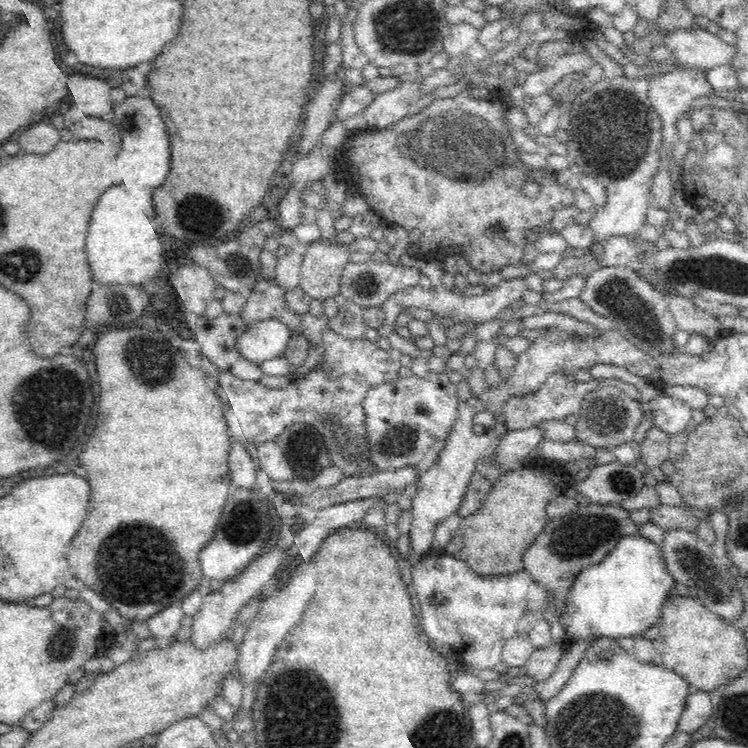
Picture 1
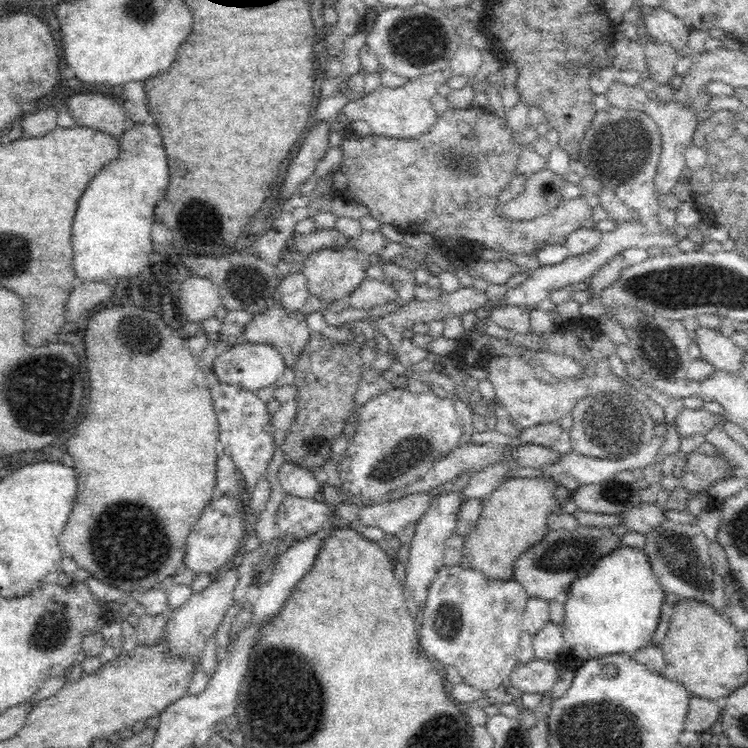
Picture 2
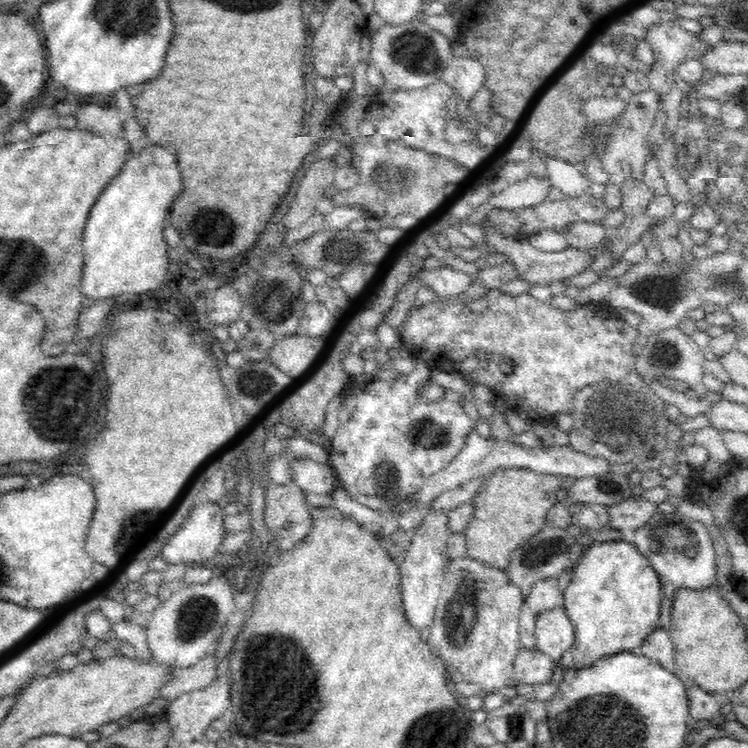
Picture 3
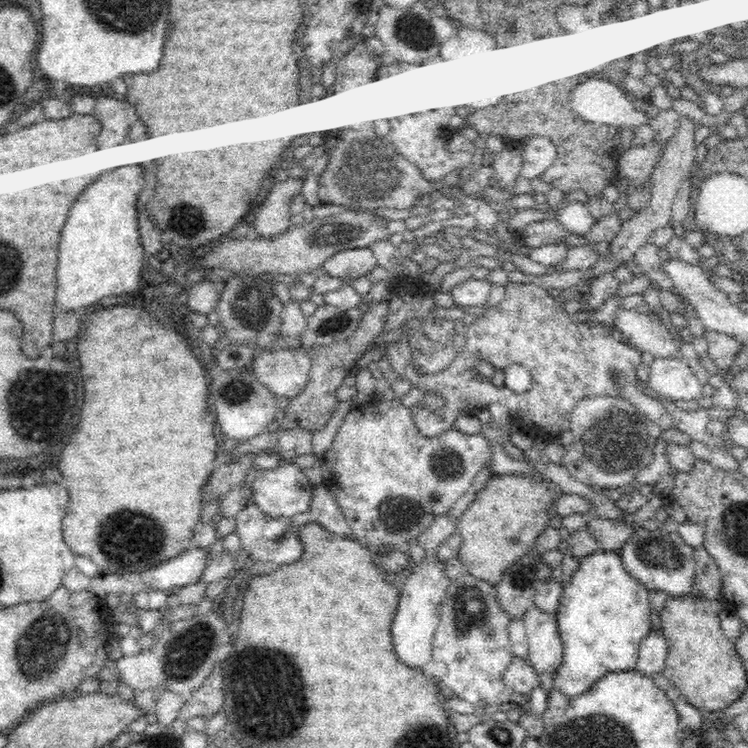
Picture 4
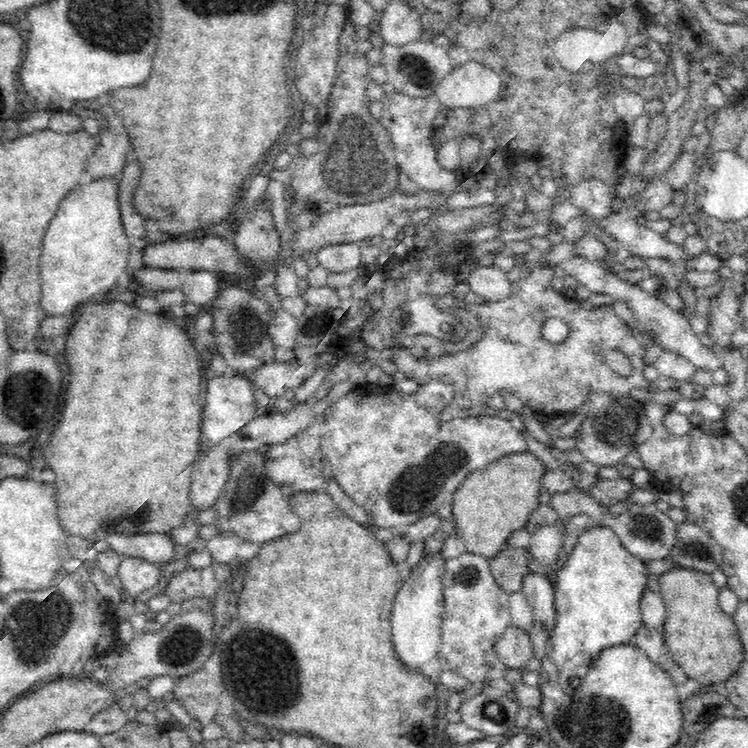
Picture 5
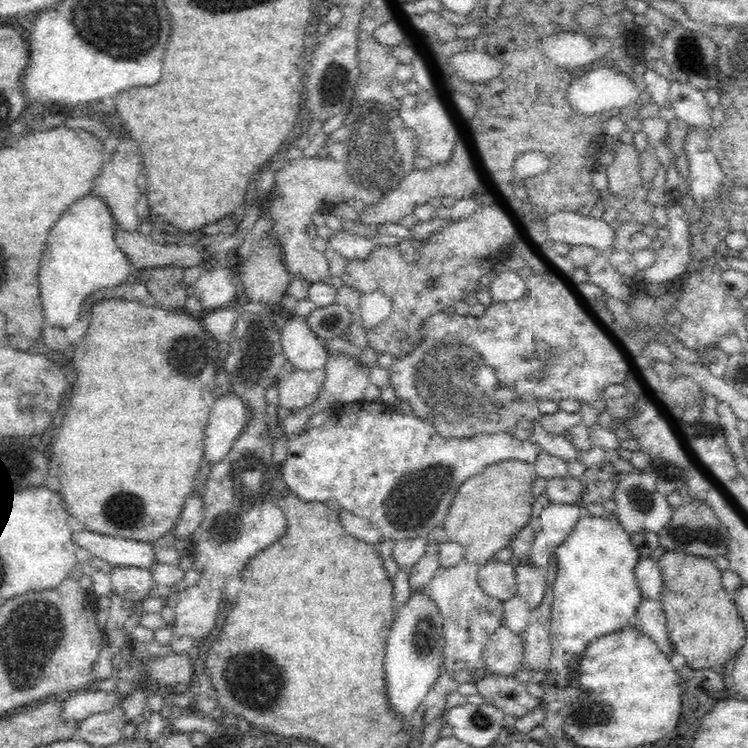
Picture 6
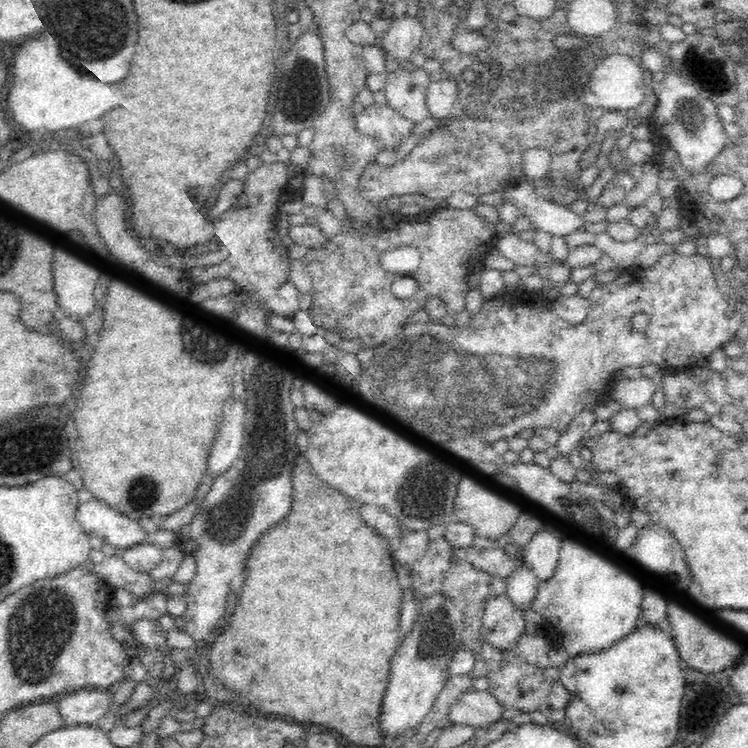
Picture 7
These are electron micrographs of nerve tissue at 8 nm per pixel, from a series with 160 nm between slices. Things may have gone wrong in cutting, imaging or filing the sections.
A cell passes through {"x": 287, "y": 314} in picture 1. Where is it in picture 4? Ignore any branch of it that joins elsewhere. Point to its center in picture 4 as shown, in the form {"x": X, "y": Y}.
{"x": 285, "y": 373}

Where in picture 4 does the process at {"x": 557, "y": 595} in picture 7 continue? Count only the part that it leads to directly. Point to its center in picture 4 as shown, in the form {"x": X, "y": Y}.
{"x": 603, "y": 614}

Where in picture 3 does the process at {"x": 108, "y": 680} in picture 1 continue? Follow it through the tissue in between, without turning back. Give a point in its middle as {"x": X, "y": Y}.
{"x": 69, "y": 704}

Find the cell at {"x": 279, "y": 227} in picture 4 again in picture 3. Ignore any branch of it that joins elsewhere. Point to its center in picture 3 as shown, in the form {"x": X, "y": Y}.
{"x": 308, "y": 200}

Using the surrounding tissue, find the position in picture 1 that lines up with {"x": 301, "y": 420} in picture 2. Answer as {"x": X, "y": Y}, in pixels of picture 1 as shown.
{"x": 294, "y": 408}

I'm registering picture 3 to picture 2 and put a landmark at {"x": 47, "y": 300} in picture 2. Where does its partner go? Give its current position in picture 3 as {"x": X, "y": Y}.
{"x": 68, "y": 310}

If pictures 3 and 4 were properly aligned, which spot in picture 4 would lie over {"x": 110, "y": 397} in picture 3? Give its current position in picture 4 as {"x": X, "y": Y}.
{"x": 90, "y": 398}

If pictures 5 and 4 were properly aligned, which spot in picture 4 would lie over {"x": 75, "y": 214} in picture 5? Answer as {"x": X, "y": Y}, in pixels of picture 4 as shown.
{"x": 84, "y": 217}

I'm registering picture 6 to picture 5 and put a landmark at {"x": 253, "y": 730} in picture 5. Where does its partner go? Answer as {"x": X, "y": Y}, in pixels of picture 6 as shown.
{"x": 249, "y": 744}

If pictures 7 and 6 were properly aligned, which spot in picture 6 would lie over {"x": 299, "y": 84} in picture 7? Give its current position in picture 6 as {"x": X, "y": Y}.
{"x": 325, "y": 89}

